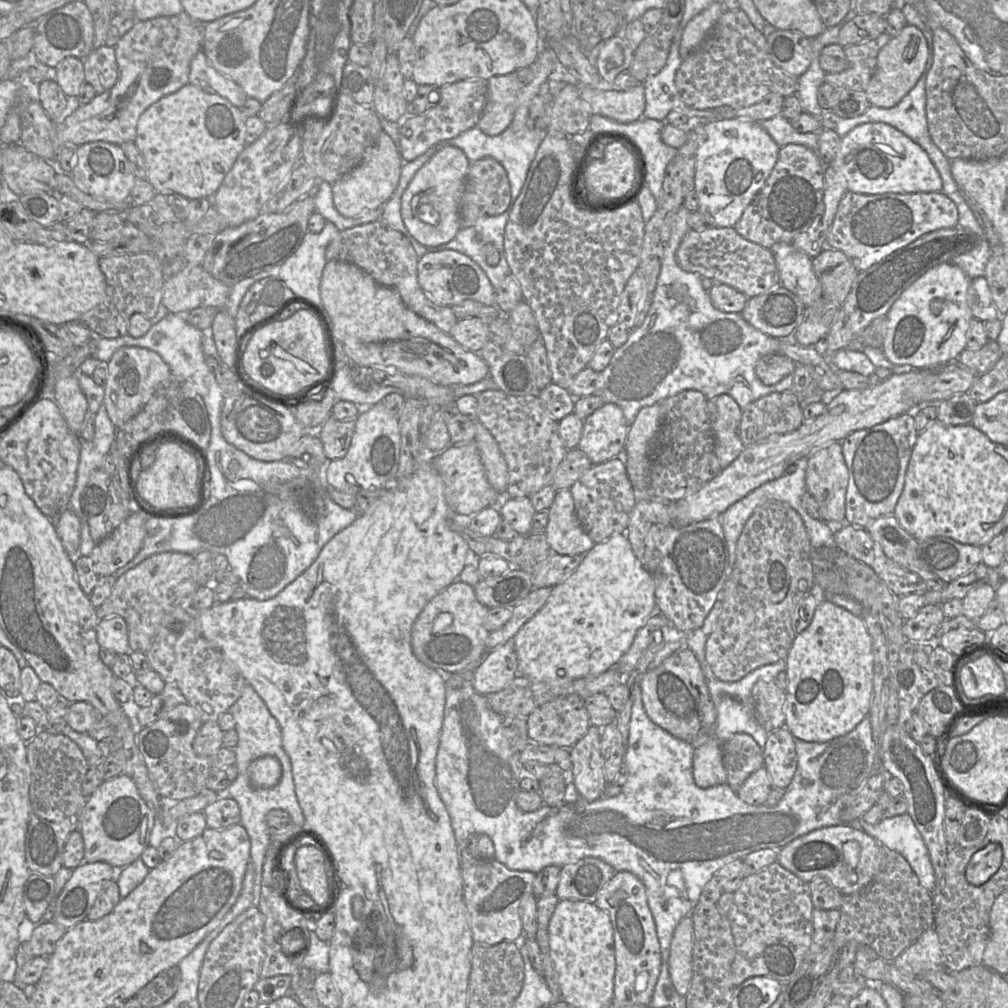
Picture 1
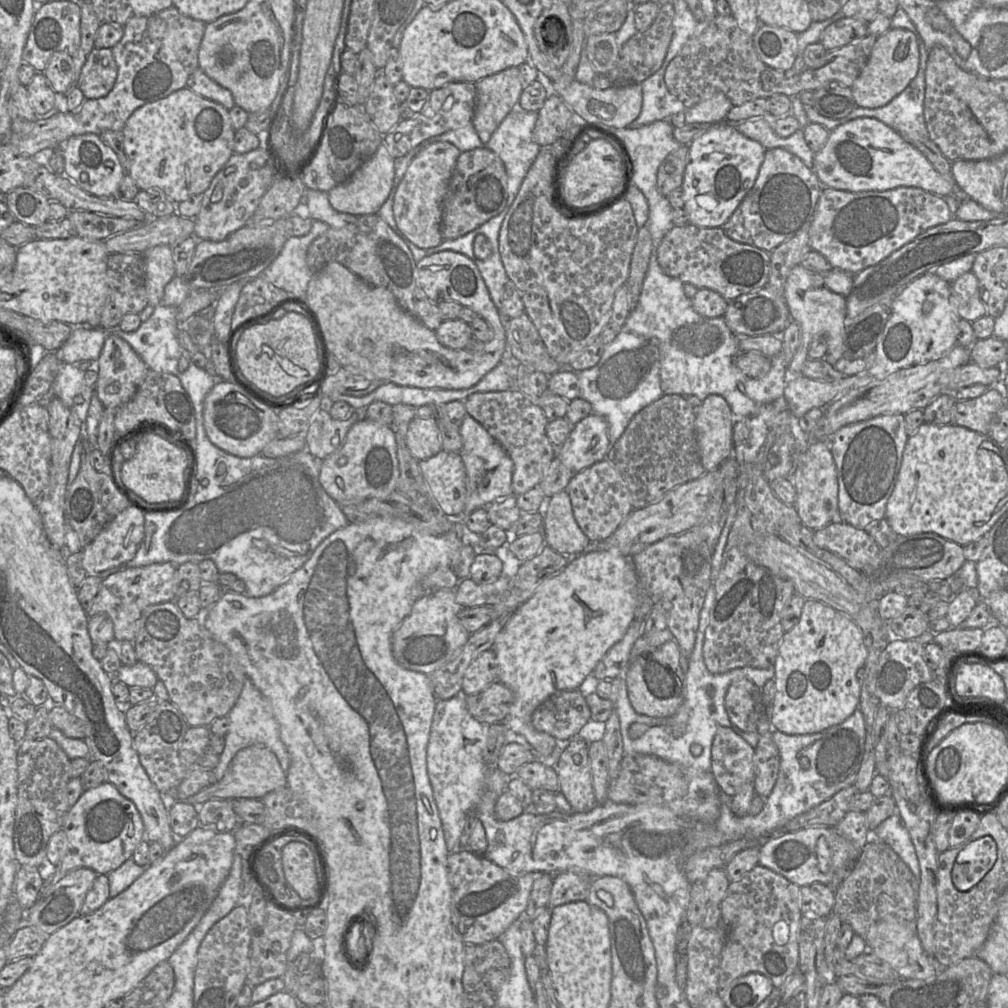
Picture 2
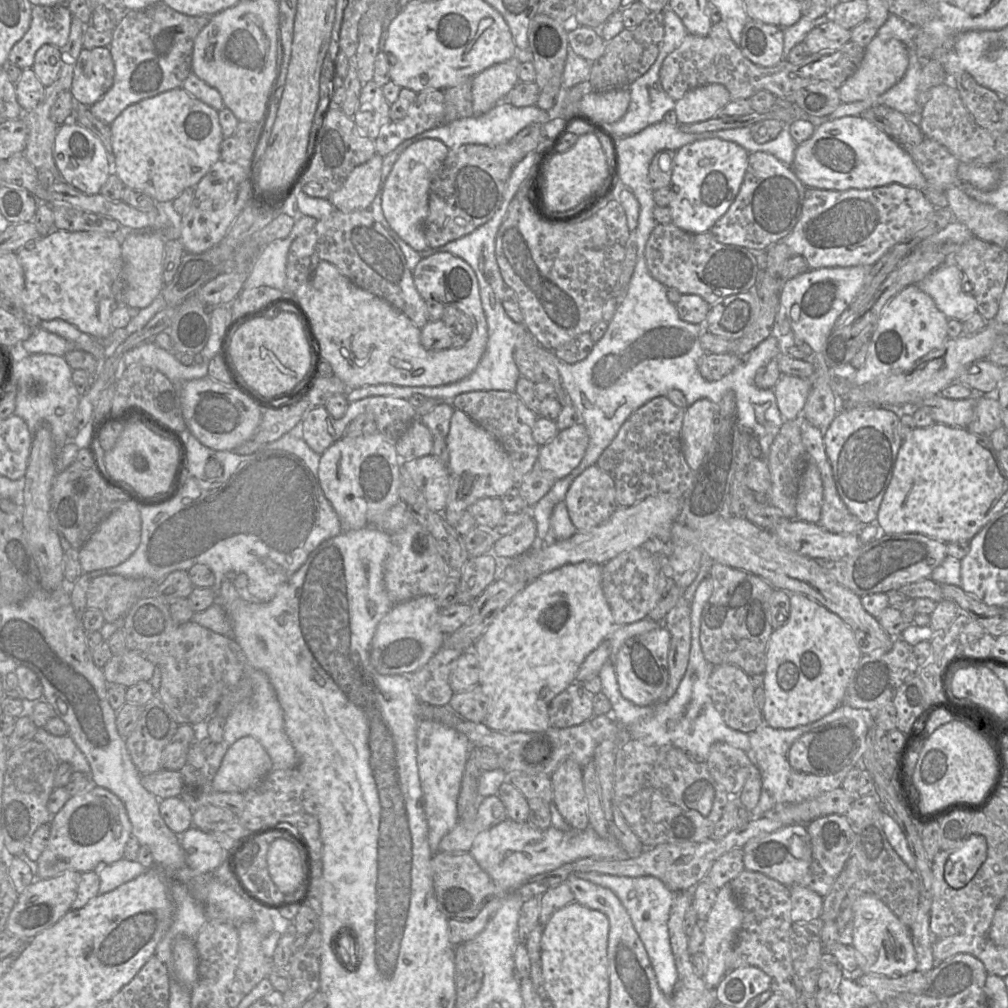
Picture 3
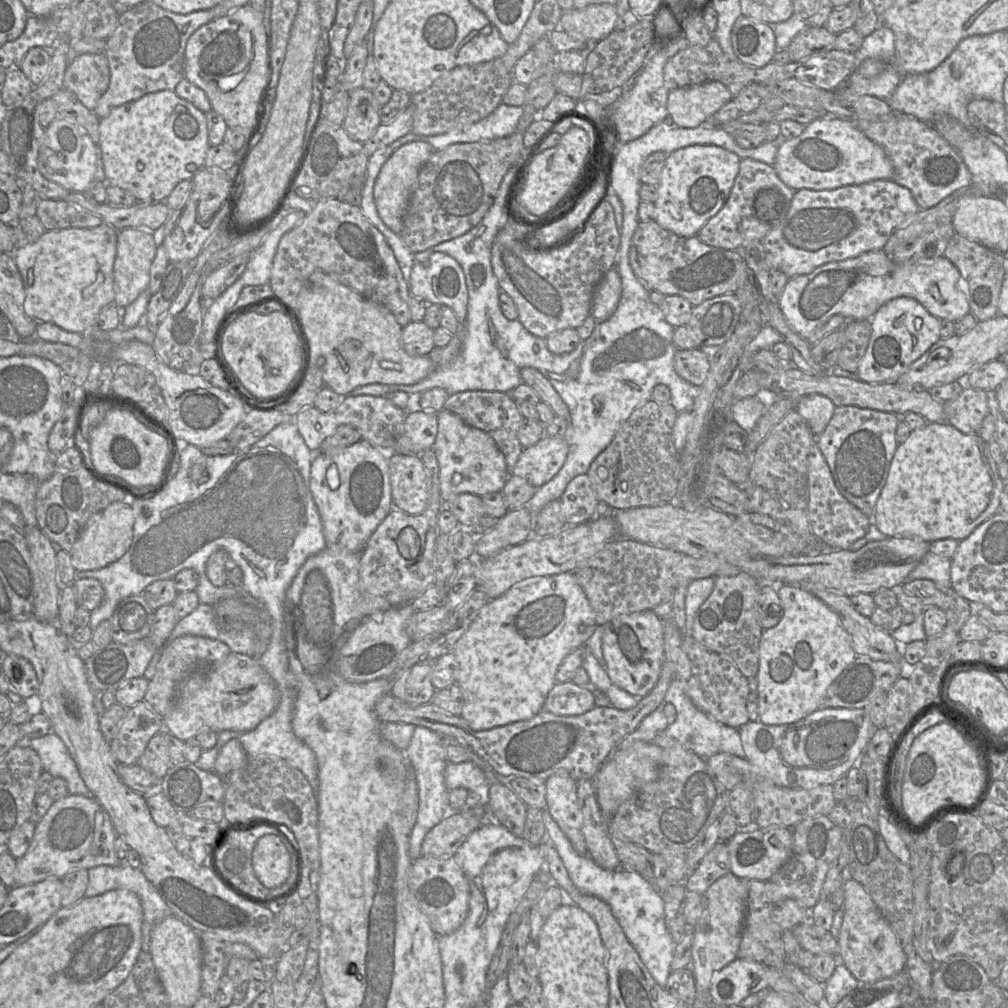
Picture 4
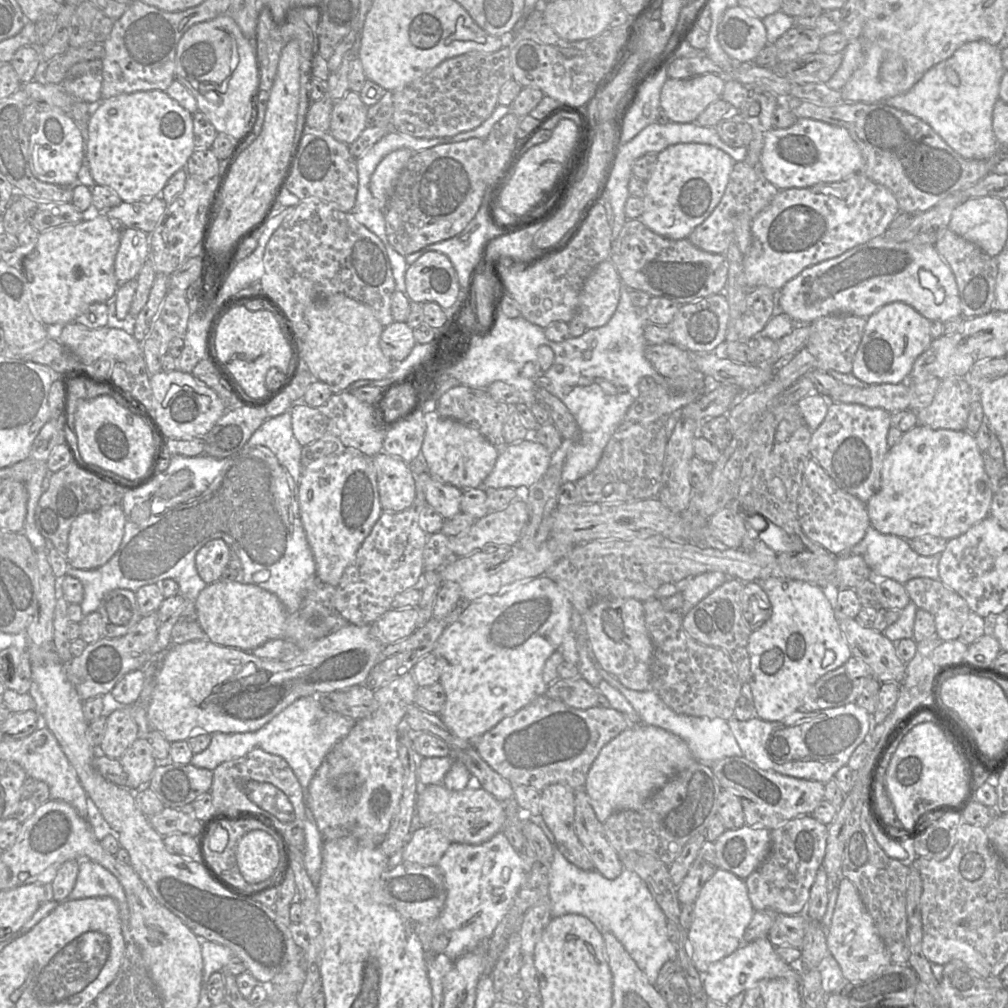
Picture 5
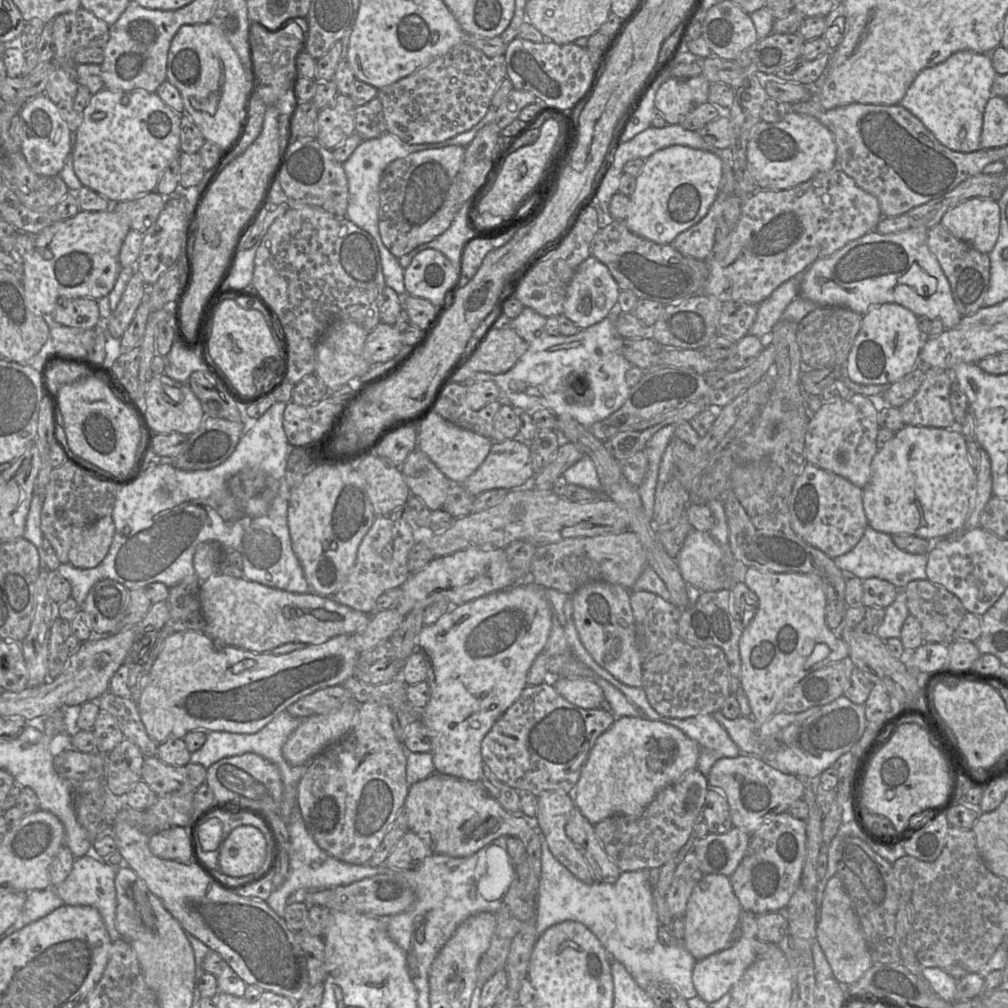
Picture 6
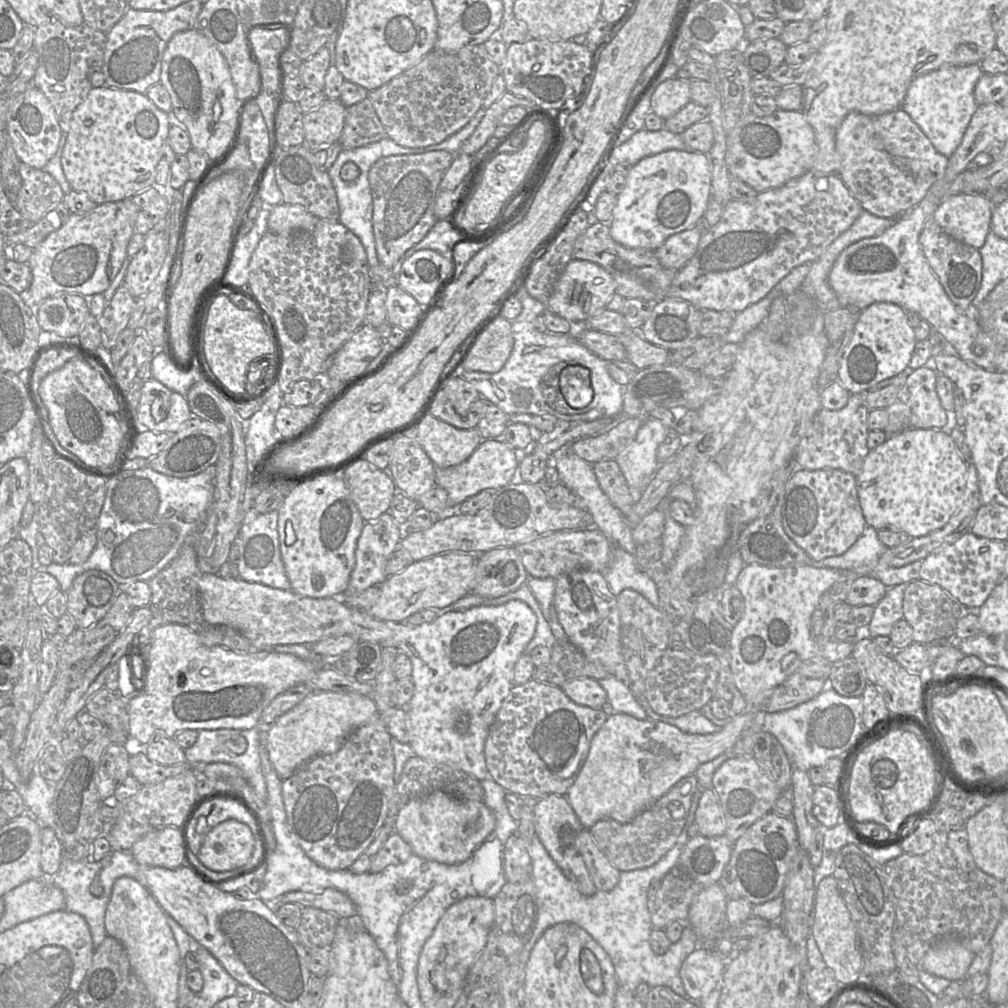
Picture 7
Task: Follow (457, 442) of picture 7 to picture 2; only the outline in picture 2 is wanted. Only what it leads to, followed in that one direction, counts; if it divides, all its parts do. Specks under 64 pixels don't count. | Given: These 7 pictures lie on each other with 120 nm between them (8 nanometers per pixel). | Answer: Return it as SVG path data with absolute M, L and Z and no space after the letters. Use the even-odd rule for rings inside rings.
M468 413L464 417L459 431L463 446L459 451L466 471L466 497L464 511L461 514L461 525L475 509L487 507L498 499L505 499L512 494L513 461L483 426Z

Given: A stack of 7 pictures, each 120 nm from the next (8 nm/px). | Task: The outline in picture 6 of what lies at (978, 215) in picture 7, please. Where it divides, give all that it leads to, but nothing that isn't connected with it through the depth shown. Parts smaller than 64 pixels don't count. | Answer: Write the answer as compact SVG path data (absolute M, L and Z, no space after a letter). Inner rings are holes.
M970 198L948 210L940 224L959 240L989 254L999 236L1000 207L992 199Z

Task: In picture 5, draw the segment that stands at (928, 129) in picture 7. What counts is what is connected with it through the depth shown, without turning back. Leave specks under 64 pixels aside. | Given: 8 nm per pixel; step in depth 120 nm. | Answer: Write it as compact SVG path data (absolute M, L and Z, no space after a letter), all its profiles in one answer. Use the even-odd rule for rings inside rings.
M982 40L967 42L951 57L931 67L908 92L885 103L927 123L961 157L986 159L1000 146L994 135L992 117L1005 72L1001 46Z

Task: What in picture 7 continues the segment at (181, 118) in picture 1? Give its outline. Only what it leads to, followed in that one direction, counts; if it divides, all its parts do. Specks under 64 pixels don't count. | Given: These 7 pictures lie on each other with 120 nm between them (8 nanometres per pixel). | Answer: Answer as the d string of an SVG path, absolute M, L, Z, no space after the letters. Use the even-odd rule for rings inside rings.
M109 86L92 87L86 99L76 107L70 121L70 130L67 133L66 142L62 151L61 164L63 172L72 189L75 191L84 191L96 203L116 202L123 199L129 199L140 191L152 187L155 183L156 168L161 157L161 147L168 139L168 133L172 119L169 114L160 110L144 93L139 93ZM91 119L93 122L86 126L84 121Z

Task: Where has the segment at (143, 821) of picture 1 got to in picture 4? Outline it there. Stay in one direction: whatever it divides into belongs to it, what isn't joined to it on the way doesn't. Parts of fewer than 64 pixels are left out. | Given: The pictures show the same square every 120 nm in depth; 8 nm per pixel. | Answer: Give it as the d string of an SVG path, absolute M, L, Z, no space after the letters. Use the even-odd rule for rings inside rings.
M68 794L55 800L43 818L37 822L26 853L16 859L15 884L16 886L33 884L49 877L62 879L73 870L126 863L125 858L118 858L114 848L117 836L119 835L113 827L109 814L95 798Z

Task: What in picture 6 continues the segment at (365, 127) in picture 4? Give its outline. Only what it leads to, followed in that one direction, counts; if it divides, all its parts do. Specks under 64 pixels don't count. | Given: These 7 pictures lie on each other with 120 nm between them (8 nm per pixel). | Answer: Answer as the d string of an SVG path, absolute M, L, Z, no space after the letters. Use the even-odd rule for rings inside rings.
M338 93L332 105L319 110L316 139L324 148L334 149L355 132L355 108L348 95Z

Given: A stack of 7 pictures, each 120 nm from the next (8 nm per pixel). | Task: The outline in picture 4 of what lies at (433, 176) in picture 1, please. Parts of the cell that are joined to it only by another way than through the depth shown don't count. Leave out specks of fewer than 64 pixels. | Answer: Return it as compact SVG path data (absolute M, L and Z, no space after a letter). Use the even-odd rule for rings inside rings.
M427 142L407 143L394 151L379 171L373 188L374 203L383 223L396 235L402 231L403 216L416 187L419 171L433 152Z

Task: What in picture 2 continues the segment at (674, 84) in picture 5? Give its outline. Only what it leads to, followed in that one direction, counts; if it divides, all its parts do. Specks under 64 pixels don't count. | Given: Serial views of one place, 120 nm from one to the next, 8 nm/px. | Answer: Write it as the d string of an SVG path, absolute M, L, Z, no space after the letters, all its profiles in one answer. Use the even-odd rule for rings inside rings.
M717 92L710 98L687 108L685 123L721 123L726 121L726 116L733 104L723 92Z

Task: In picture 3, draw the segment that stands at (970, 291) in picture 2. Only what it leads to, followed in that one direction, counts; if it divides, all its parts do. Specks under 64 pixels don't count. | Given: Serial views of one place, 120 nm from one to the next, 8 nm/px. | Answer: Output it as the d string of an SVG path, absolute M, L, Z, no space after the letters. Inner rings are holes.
M943 264L920 281L918 287L927 293L948 318L964 321L977 312L977 301L962 290L968 278L955 264Z

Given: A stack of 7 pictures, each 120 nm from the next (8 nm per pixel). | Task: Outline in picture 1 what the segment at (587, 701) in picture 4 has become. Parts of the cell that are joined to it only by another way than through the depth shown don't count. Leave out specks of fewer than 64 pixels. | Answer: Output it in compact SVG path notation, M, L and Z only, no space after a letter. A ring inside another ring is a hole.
M577 694L544 703L533 710L526 720L530 740L562 748L571 748L590 726L585 701Z

